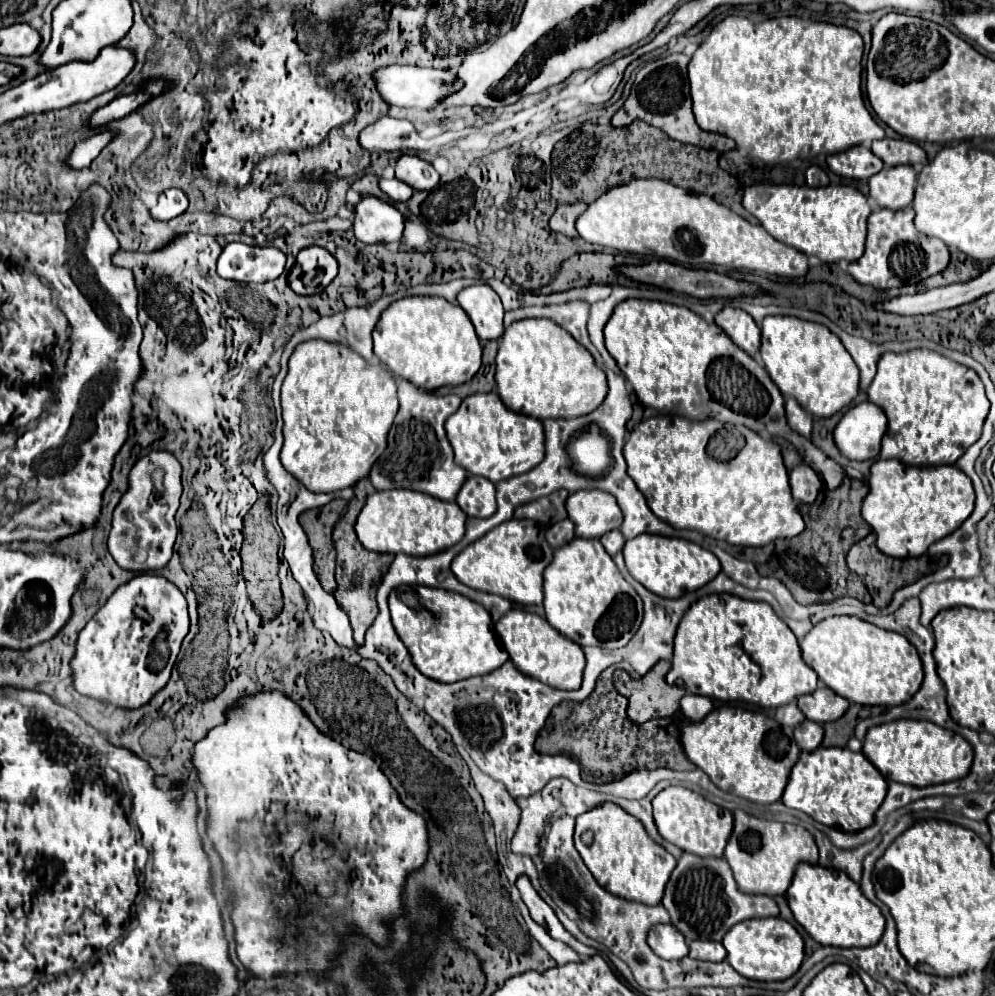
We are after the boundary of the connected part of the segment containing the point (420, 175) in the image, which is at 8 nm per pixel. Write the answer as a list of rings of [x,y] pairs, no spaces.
[[[403,155],[395,165],[395,177],[407,183],[415,191],[433,189],[439,181],[439,173],[433,169],[431,163],[419,159],[417,155]]]

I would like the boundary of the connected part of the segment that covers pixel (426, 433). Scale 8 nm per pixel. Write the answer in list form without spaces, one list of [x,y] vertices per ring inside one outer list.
[[[409,381],[399,383],[399,413],[387,437],[387,449],[373,465],[369,481],[375,489],[411,489],[443,501],[455,501],[467,479],[465,469],[453,461],[453,447],[445,433],[445,421],[453,415],[461,399],[457,395],[427,395]]]

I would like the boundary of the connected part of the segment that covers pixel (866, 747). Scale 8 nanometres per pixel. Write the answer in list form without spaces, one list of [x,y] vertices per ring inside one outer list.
[[[899,719],[871,727],[863,743],[863,755],[881,771],[887,781],[907,783],[913,787],[961,779],[969,773],[973,763],[973,749],[961,735],[935,723],[915,719]]]

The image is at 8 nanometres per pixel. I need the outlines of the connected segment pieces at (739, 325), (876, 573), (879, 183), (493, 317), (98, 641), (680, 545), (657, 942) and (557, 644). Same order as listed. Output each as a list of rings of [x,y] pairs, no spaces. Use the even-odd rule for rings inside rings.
[[[723,307],[717,317],[715,323],[731,337],[731,341],[741,347],[745,353],[755,355],[759,351],[759,343],[761,343],[761,331],[757,327],[757,323],[753,321],[753,317],[749,313],[745,313],[743,309],[735,309],[735,307]]]
[[[874,532],[871,535],[867,535],[863,541],[859,541],[849,553],[847,553],[847,565],[853,573],[857,573],[871,597],[873,597],[873,605],[883,609],[885,605],[889,605],[889,601],[893,599],[893,593],[905,585],[911,585],[913,581],[921,579],[925,573],[929,573],[929,563],[927,563],[927,555],[923,557],[911,557],[911,559],[893,559],[893,557],[887,557],[883,555],[876,545],[876,535]],[[895,585],[895,587],[893,587]]]
[[[911,165],[883,167],[869,179],[869,193],[883,209],[905,209],[913,201],[917,171]]]
[[[473,285],[459,293],[457,303],[469,315],[481,341],[499,339],[505,331],[503,305],[489,285]]]
[[[137,575],[121,585],[79,633],[71,661],[73,687],[81,695],[99,699],[107,705],[115,705],[119,709],[139,709],[167,685],[187,631],[187,601],[181,591],[161,575]],[[161,631],[167,633],[169,661],[161,671],[151,671],[147,657]]]
[[[645,533],[625,543],[623,555],[631,577],[637,579],[651,593],[657,593],[659,597],[681,597],[683,593],[707,585],[721,571],[719,559],[711,551],[701,549],[691,541],[677,537]]]
[[[655,925],[649,931],[649,947],[661,959],[683,959],[689,953],[685,937],[673,925]]]
[[[511,609],[505,617],[501,617],[495,625],[497,637],[503,643],[503,647],[509,653],[509,659],[521,669],[521,673],[529,677],[541,679],[541,683],[557,689],[579,689],[581,687],[581,677],[583,677],[583,667],[585,667],[585,655],[581,647],[561,633],[557,633],[547,619],[521,611],[521,609]]]

